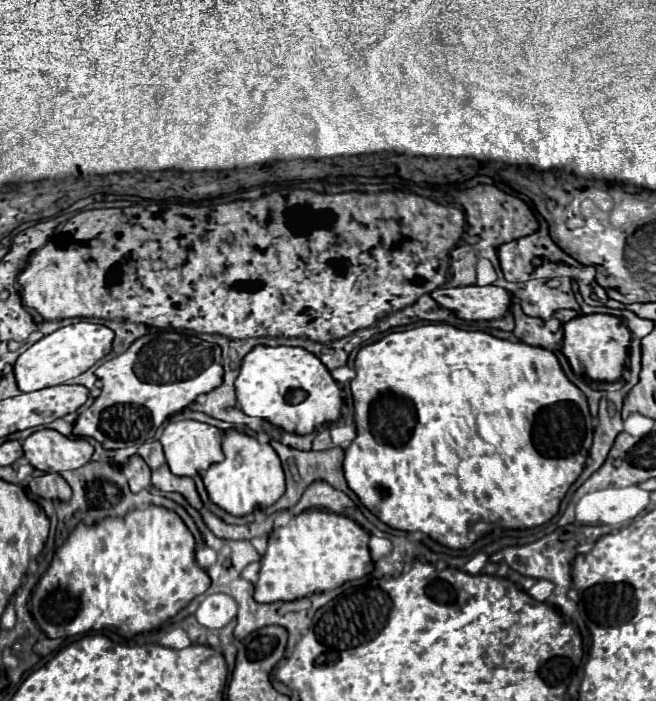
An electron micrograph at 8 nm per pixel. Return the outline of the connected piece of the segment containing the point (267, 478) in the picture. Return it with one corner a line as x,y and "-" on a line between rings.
228,429
222,439
222,449
224,461
210,465
210,469
204,475
206,491
218,507
228,511
230,515
240,517
256,509
274,505
280,499
280,495
286,491
284,471
270,443
258,443
256,437
238,433
236,429

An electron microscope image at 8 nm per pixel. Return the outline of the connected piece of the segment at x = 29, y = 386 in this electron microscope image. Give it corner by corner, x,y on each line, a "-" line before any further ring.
78,321
66,327
56,329
50,335
44,335
40,341
30,345
14,363
14,375
20,391
38,391
52,385
68,383
80,373
88,371
96,361
100,361
112,349
114,331
100,323

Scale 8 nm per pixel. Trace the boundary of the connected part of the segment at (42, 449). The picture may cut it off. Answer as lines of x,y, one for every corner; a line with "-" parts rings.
54,429
34,431
22,445
30,465
44,473
80,469
94,453
86,439
70,439

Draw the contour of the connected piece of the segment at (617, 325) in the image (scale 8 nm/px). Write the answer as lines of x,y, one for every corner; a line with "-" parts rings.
604,313
578,315
572,321
564,323
562,329
562,352
576,375
588,375
594,381
618,381
622,377
630,345
630,331
618,317

